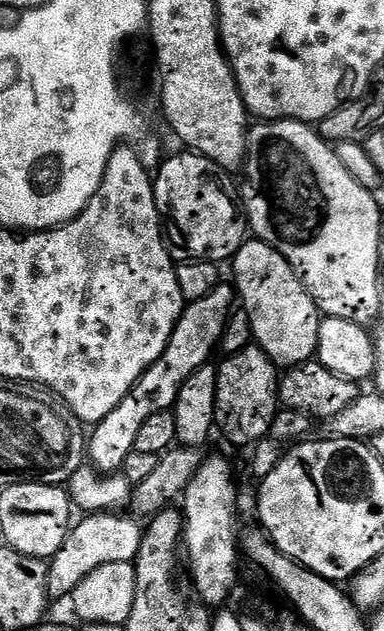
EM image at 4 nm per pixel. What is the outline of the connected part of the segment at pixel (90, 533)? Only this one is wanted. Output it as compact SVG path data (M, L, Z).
M91 513L70 528L65 545L50 560L47 569L47 593L52 600L66 600L93 573L93 569L101 569L101 565L114 563L134 563L137 553L143 544L144 528L138 527L123 513Z

